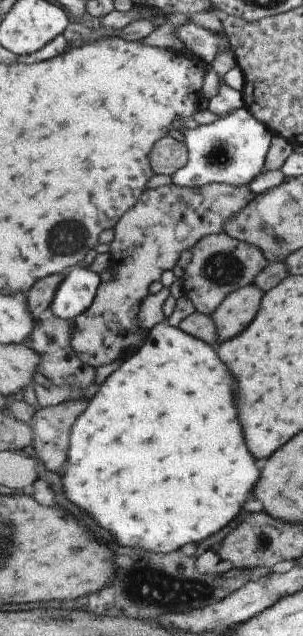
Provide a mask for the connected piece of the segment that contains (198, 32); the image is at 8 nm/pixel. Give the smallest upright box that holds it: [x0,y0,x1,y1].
[176,23,235,64]

